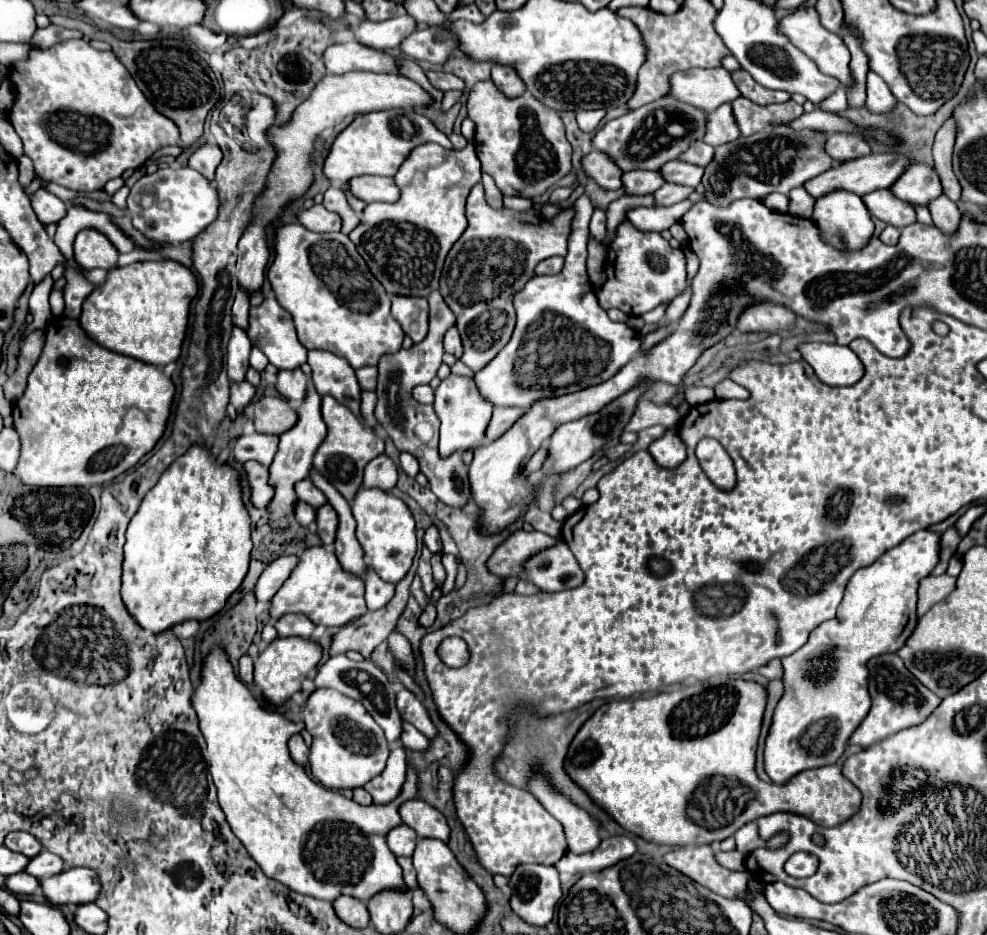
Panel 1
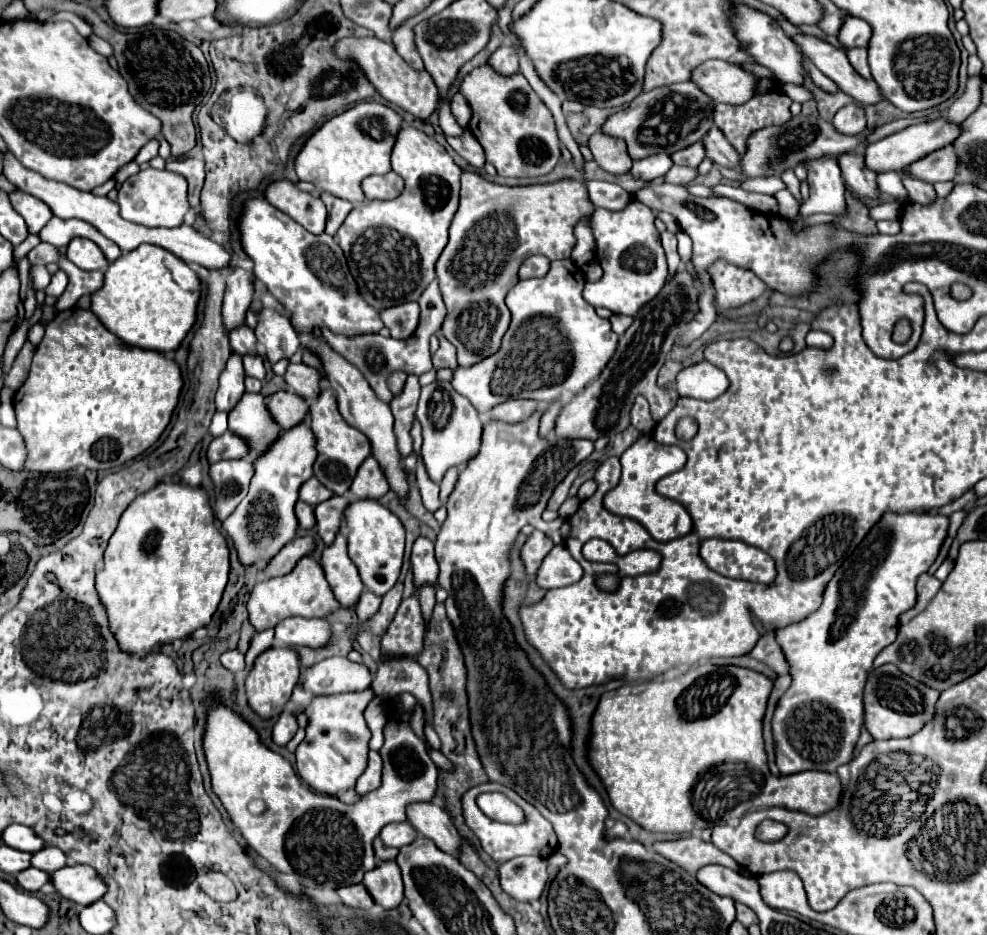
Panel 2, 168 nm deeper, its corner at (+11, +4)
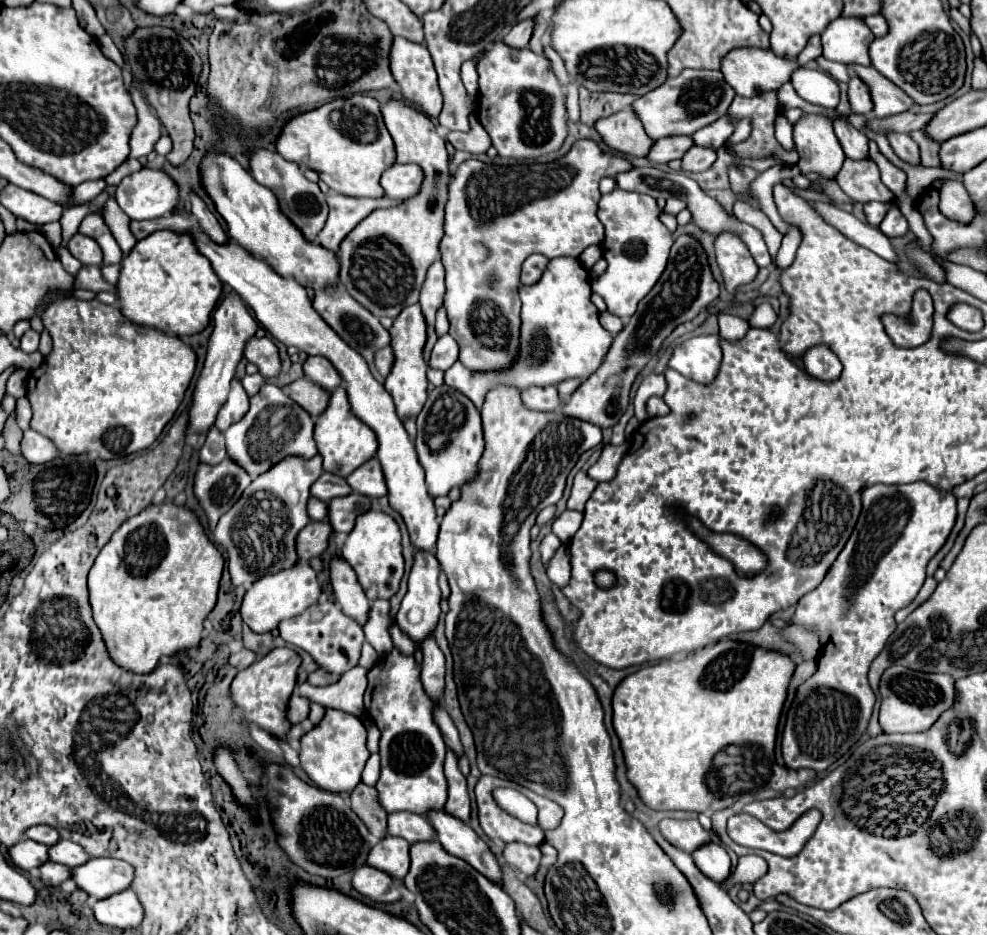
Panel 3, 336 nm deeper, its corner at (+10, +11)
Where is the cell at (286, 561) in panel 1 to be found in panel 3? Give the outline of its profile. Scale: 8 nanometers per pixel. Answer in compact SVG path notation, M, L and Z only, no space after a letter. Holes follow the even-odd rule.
M311 521L307 527L303 527L301 533L297 535L297 543L295 543L299 561L311 561L311 559L319 557L327 547L329 533L331 533L331 527L327 521L317 521L317 523Z

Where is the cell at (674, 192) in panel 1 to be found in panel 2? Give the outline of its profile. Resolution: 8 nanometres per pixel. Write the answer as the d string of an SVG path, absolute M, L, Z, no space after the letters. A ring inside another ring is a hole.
M672 166L670 172L666 174L666 182L670 184L680 184L686 186L688 182L692 182L698 176L698 168L690 168L690 166Z

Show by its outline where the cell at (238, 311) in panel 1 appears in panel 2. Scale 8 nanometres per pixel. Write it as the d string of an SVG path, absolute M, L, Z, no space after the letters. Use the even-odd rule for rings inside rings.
M240 326L230 332L230 346L236 354L246 356L246 354L258 354L256 348L256 336L248 326Z

